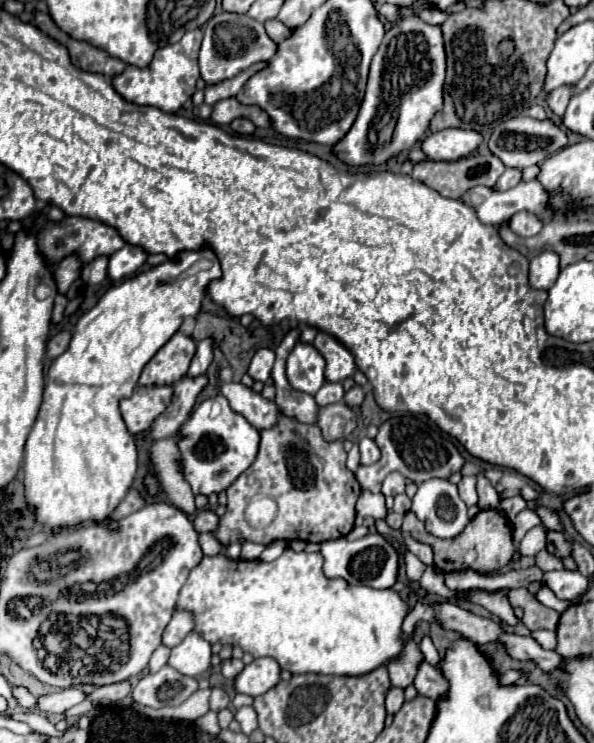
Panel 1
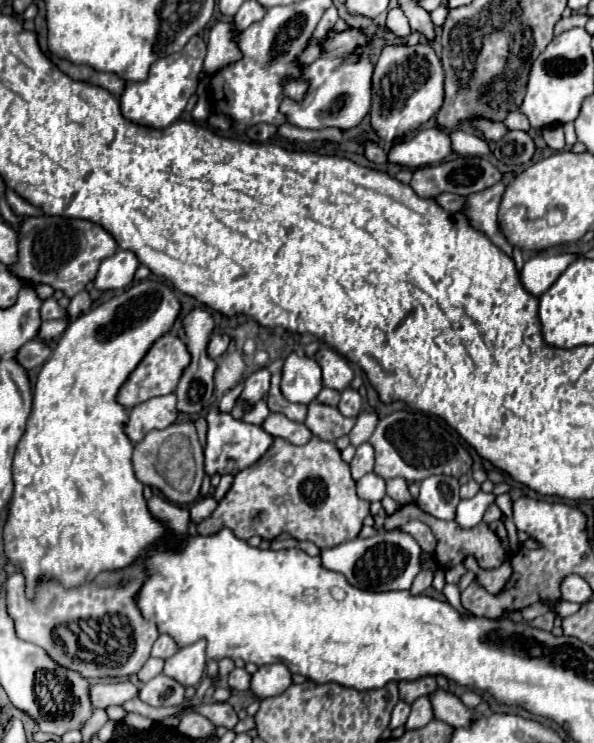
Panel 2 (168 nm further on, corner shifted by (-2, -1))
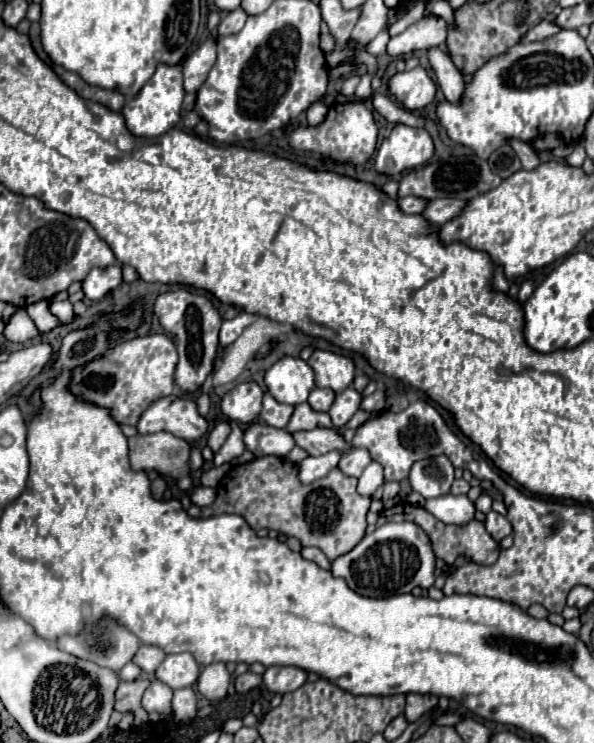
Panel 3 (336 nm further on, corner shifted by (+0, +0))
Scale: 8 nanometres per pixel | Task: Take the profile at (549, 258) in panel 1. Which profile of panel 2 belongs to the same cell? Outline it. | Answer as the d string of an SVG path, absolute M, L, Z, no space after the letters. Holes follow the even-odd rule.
M536 254L520 272L524 288L534 296L544 294L544 290L548 290L548 286L552 286L576 258L578 254Z

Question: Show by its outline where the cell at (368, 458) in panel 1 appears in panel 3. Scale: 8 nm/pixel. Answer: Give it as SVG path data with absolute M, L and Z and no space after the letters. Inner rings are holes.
M354 447L350 453L342 455L340 463L338 463L338 469L342 469L342 473L346 473L348 477L360 477L362 469L370 463L370 453L366 449L358 449Z

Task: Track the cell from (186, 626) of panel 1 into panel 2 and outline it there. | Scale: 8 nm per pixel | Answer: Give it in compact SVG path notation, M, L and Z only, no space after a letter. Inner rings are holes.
M162 634L156 642L154 642L154 648L152 648L152 656L156 658L170 658L172 654L176 654L178 646L176 646L176 640L174 638L168 638L168 634Z

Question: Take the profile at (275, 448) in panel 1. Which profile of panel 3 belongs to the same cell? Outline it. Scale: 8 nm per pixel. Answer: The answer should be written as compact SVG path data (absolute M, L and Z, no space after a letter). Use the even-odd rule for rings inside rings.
M256 457L250 463L234 465L224 479L218 485L218 495L216 501L208 507L196 507L192 505L188 513L192 517L212 517L220 513L236 513L242 515L248 525L258 531L258 529L276 529L284 535L296 537L304 547L318 547L328 561L334 561L340 555L346 555L358 541L362 541L366 533L366 513L370 509L370 497L362 497L356 491L356 479L346 477L338 467L332 469L324 479L318 479L312 485L300 485L298 481L298 467L286 459L280 457Z

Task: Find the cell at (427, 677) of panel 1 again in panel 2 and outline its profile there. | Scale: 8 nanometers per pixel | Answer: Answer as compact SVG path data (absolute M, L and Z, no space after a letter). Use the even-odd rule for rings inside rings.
M436 688L428 698L434 708L434 716L450 726L468 726L474 718L472 712L462 704L462 700L448 690Z

